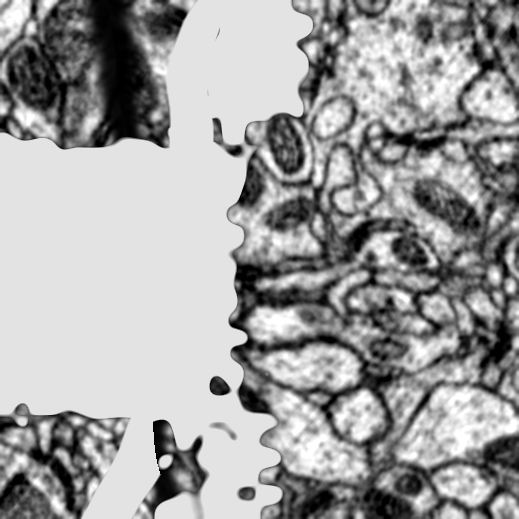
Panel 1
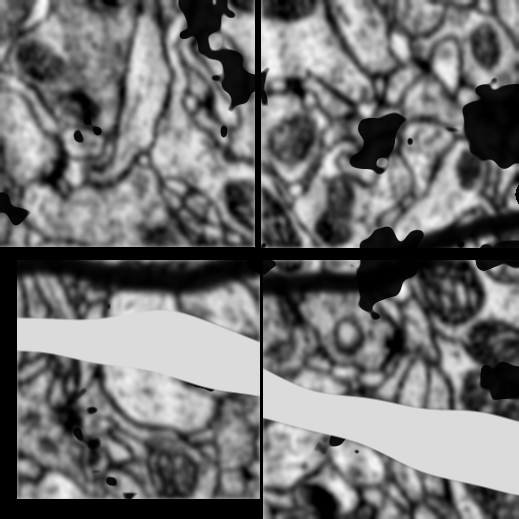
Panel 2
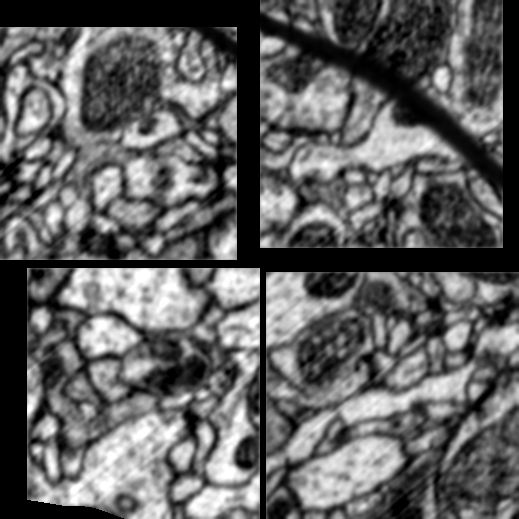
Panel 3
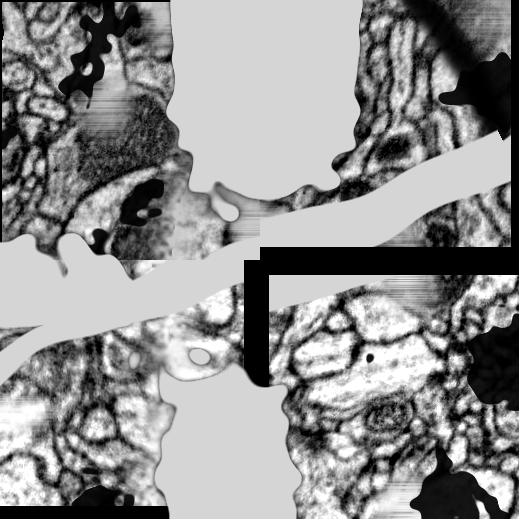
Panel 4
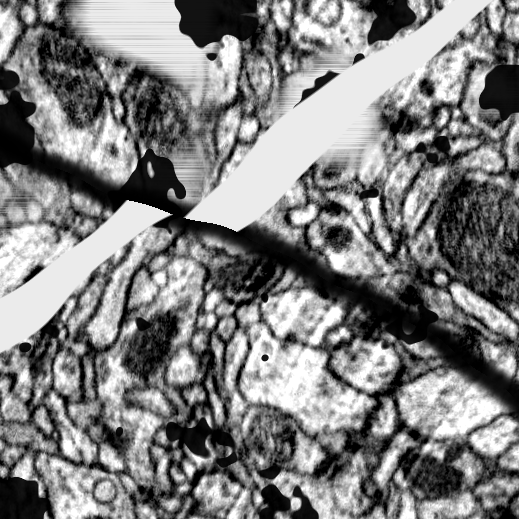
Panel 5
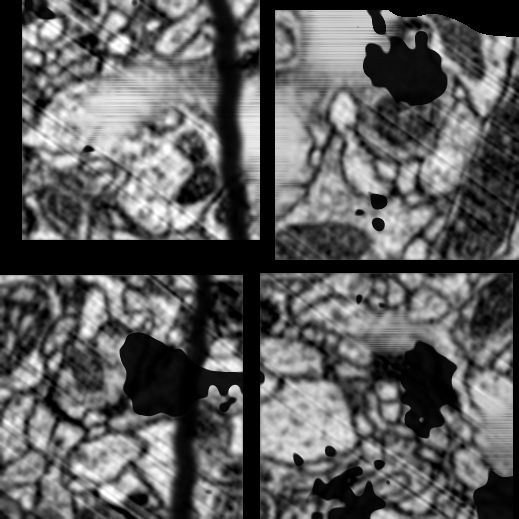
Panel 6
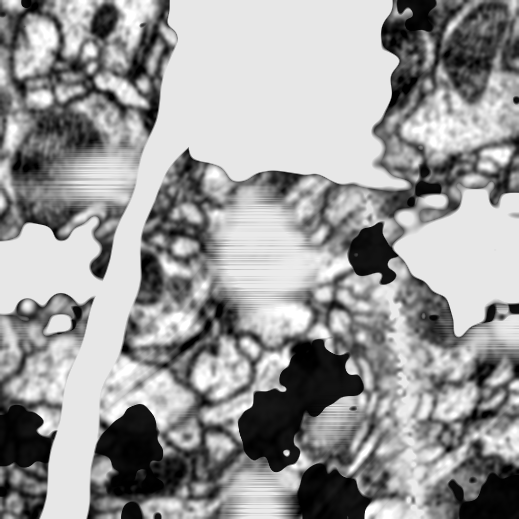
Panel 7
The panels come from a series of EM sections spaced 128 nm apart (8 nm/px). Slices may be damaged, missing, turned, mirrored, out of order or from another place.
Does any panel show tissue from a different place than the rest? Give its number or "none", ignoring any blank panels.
none

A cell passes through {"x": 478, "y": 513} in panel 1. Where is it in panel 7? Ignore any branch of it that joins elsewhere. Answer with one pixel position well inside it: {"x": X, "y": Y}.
{"x": 17, "y": 480}

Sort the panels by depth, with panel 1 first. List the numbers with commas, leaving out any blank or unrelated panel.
1, 3, 7, 5, 4, 2, 6

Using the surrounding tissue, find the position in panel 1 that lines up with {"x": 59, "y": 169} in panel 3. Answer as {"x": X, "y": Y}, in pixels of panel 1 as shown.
{"x": 508, "y": 312}

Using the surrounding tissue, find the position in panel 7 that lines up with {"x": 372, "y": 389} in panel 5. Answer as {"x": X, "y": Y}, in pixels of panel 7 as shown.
{"x": 236, "y": 392}

